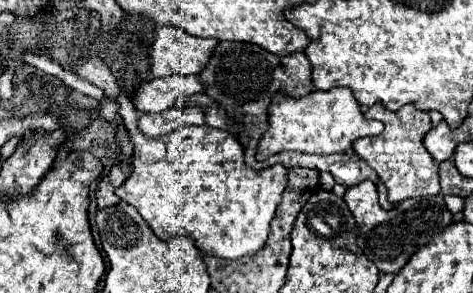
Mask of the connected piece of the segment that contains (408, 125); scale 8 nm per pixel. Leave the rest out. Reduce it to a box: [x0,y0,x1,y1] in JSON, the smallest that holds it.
[353,103,439,203]

